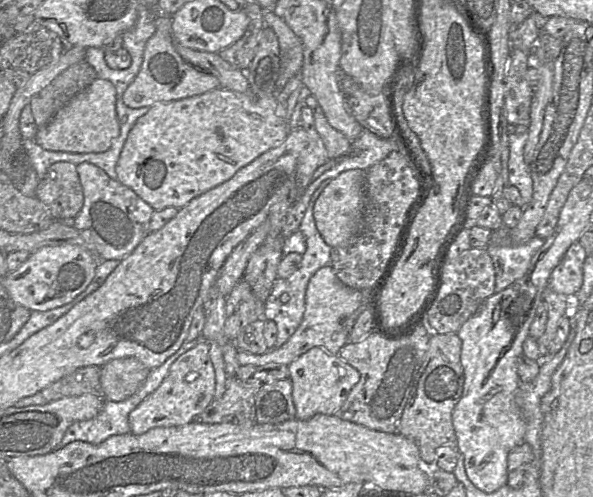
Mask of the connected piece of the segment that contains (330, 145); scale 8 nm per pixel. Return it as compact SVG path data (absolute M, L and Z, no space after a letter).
M313 94L306 98L306 104L313 110L315 126L323 139L328 158L334 159L345 156L351 149L350 140L330 125L322 107Z

